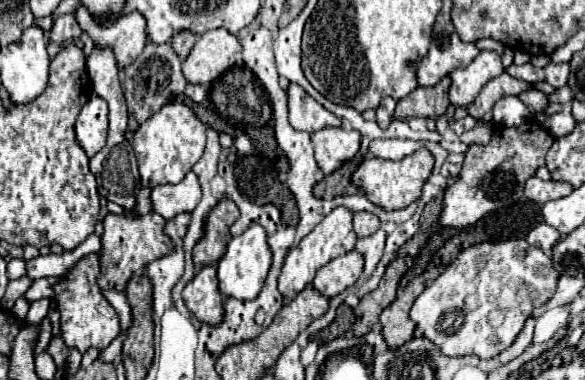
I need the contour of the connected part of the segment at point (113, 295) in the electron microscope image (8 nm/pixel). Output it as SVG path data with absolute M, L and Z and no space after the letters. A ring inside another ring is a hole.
M103 290L103 296L105 296L105 300L115 308L115 312L119 314L119 318L123 318L123 320L121 320L123 334L117 338L119 342L123 342L125 330L131 326L131 310L129 310L129 306L127 306L127 298L125 298L125 294L119 292L119 290ZM125 318L127 318L127 320L125 320Z

